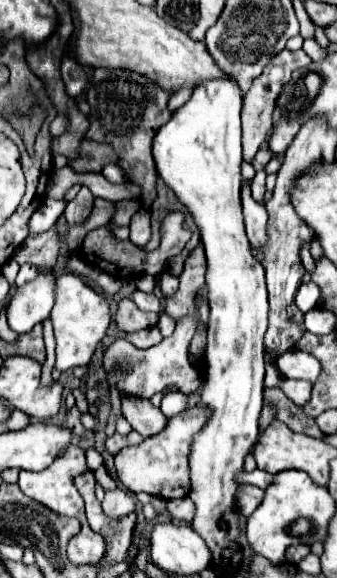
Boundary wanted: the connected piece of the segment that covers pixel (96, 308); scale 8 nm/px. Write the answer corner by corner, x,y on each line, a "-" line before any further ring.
64,272
58,278
58,294
50,318
56,336
56,368
68,370
76,366
86,366
92,360
98,342
104,338
112,322
112,312
106,296
98,294
88,284
84,284
78,274

